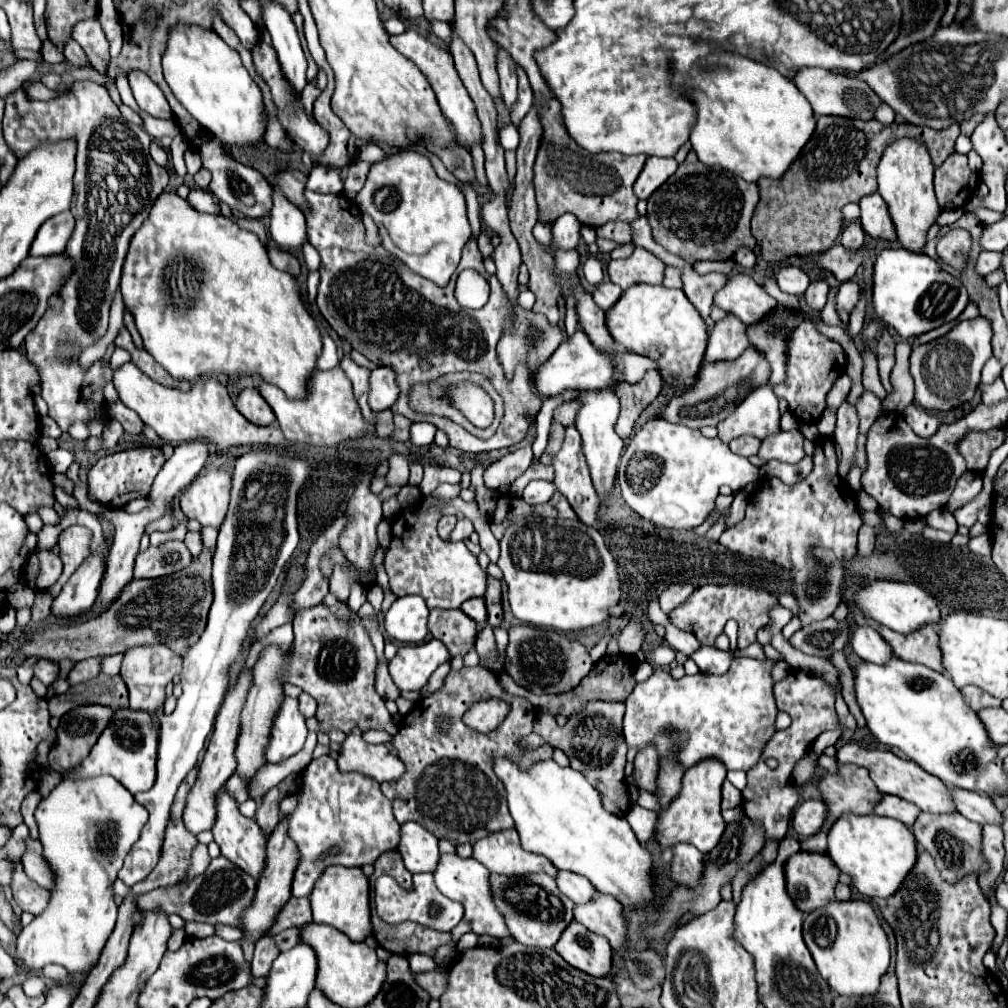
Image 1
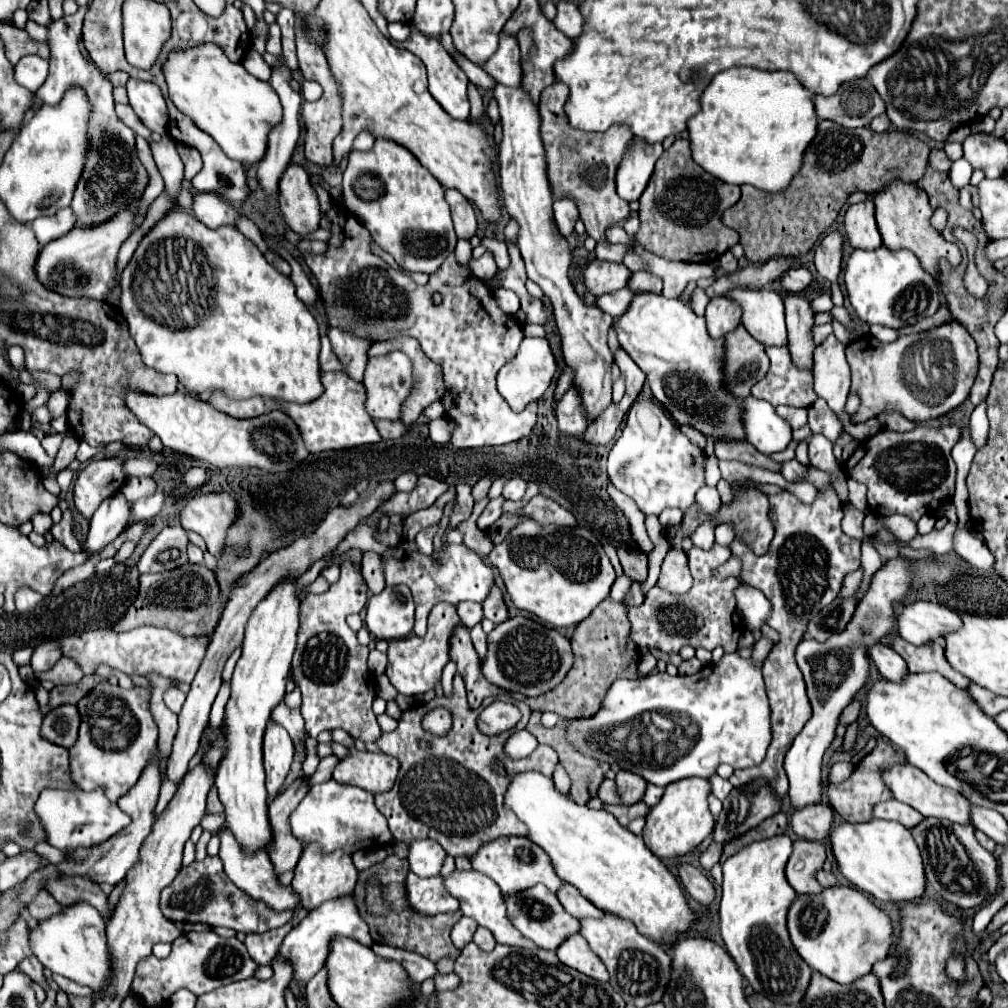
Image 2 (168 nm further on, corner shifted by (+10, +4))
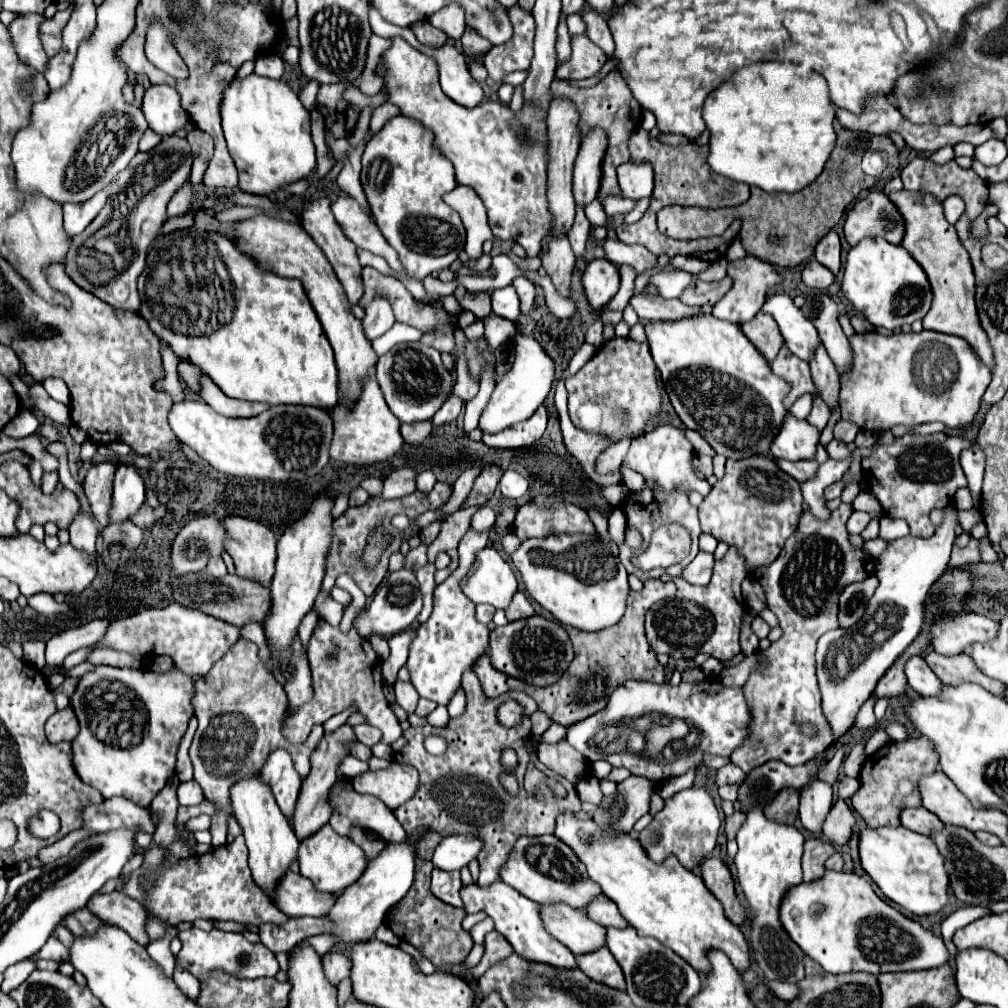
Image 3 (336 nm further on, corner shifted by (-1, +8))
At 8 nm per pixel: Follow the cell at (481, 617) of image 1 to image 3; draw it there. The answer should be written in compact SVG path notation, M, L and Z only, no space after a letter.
M482 603L482 605L476 605L476 619L486 625L486 623L492 621L494 611L496 611L496 609L494 609L492 605L484 605L484 603Z

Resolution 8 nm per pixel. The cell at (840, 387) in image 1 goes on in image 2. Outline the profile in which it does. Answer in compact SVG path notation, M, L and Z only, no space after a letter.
M817 399L807 411L809 411L809 427L811 427L811 433L821 433L829 441L833 441L833 443L845 433L843 423L837 421L839 417L833 417L831 415L831 409L827 407L827 403L823 399Z

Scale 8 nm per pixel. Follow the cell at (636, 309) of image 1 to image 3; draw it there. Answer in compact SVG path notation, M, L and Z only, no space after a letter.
M700 313L676 321L648 321L644 329L672 407L688 429L698 431L718 455L728 459L770 449L788 413L782 405L788 385L770 371L738 325Z

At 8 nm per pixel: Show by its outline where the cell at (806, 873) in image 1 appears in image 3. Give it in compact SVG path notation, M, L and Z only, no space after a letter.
M818 837L806 839L804 843L804 857L802 857L802 871L804 871L804 881L816 881L824 877L826 873L826 859L834 855L836 849L832 843L826 843Z

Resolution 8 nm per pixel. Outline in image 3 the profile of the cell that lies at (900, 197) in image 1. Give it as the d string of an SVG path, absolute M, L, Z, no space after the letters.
M896 191L888 195L892 203L896 203L900 215L904 215L904 239L902 247L912 253L912 257L922 265L932 285L934 301L932 309L924 317L924 329L958 335L966 339L972 349L980 355L980 359L992 369L992 349L988 345L986 333L980 327L978 311L974 303L974 273L970 255L960 243L954 225L950 225L944 217L942 203L930 193L912 193L912 191Z

